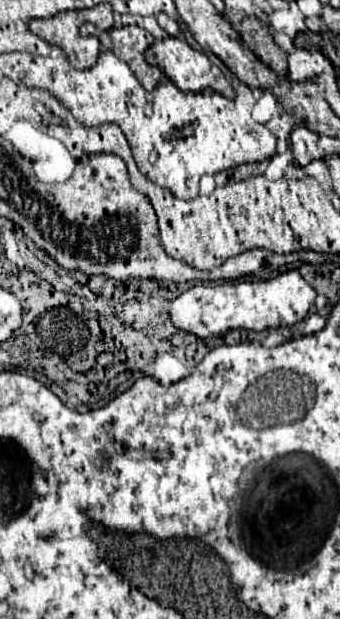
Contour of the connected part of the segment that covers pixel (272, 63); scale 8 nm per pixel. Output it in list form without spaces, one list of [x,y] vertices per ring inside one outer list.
[[[248,17],[240,23],[240,35],[244,43],[260,57],[264,65],[268,65],[272,71],[276,71],[280,77],[286,77],[288,73],[288,63],[286,63],[286,53],[274,43],[268,25],[262,23],[256,17]]]

